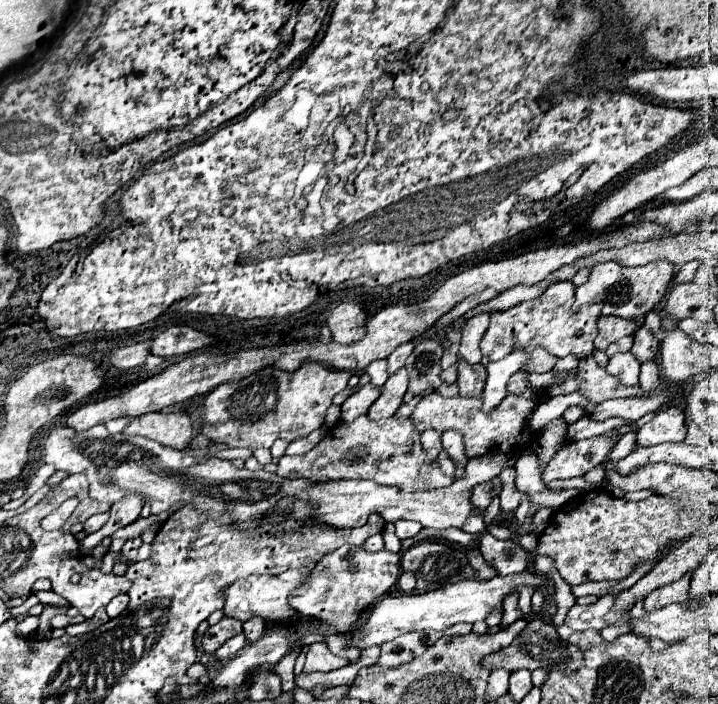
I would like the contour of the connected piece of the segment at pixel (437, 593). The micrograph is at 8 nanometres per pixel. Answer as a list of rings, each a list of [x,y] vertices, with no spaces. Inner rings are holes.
[[[531,572],[511,574],[511,576],[495,576],[491,580],[463,580],[455,584],[445,584],[437,590],[429,590],[423,594],[401,594],[401,596],[385,596],[383,600],[375,602],[375,606],[369,610],[369,618],[361,628],[351,630],[351,640],[347,646],[357,648],[369,648],[373,644],[383,644],[387,640],[393,640],[399,634],[419,630],[419,628],[433,628],[433,630],[445,630],[451,624],[457,622],[477,622],[485,620],[485,616],[493,608],[501,608],[501,600],[515,592],[515,586],[529,584],[529,586],[543,586],[547,584],[547,578]]]

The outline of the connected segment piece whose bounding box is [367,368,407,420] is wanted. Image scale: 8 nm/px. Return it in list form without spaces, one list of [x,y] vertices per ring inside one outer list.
[[[401,368],[395,374],[389,376],[389,380],[381,388],[381,396],[373,402],[369,408],[369,418],[379,420],[379,418],[389,418],[397,412],[397,408],[403,402],[403,396],[407,392],[407,370]]]

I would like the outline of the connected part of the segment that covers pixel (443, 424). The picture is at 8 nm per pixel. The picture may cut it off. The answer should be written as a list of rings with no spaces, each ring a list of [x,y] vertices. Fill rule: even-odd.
[[[525,390],[523,394],[509,394],[489,414],[481,410],[481,400],[461,398],[461,396],[443,398],[441,394],[431,392],[421,398],[421,402],[417,404],[411,418],[413,418],[419,432],[423,432],[429,426],[439,432],[443,432],[447,428],[459,428],[459,432],[463,434],[467,458],[485,456],[491,452],[501,452],[501,454],[509,454],[509,456],[517,458],[517,456],[537,448],[539,432],[531,428],[531,418],[533,418],[535,406],[537,406],[537,394],[533,390]]]

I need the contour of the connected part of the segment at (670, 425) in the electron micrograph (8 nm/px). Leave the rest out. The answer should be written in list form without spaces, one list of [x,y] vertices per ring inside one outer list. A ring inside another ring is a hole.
[[[667,406],[655,414],[651,422],[639,428],[637,444],[649,442],[649,446],[657,446],[663,442],[681,442],[685,438],[685,416],[679,408]]]

